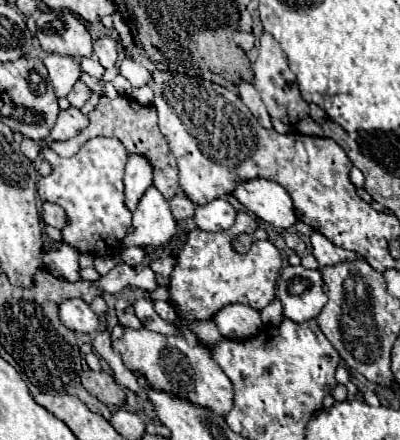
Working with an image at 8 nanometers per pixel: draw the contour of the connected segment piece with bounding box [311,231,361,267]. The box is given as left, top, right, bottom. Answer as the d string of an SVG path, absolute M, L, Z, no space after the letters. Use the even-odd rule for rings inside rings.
M317 231L311 235L311 253L313 253L313 257L317 259L319 267L335 265L337 261L361 257L361 255L357 255L357 253L351 253L351 251L347 251L347 249L341 249L341 247L337 247L337 245L333 245L325 235L321 235L321 233L317 233Z

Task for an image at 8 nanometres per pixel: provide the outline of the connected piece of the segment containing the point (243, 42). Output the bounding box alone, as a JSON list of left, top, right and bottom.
[235,31,255,51]

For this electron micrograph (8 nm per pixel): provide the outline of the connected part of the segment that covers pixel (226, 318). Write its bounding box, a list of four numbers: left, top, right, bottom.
[213,303,263,341]

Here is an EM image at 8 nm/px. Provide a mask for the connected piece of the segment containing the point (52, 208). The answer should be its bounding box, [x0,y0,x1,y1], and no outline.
[43,203,67,229]

